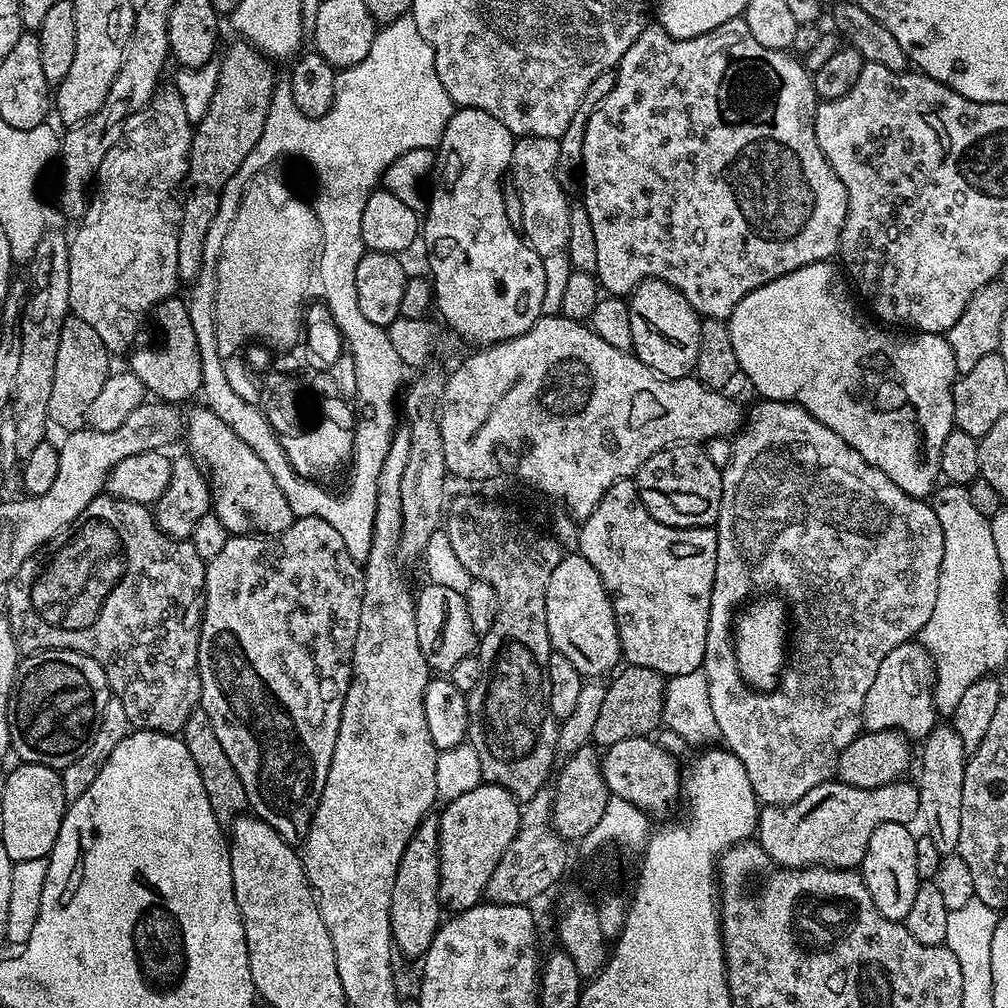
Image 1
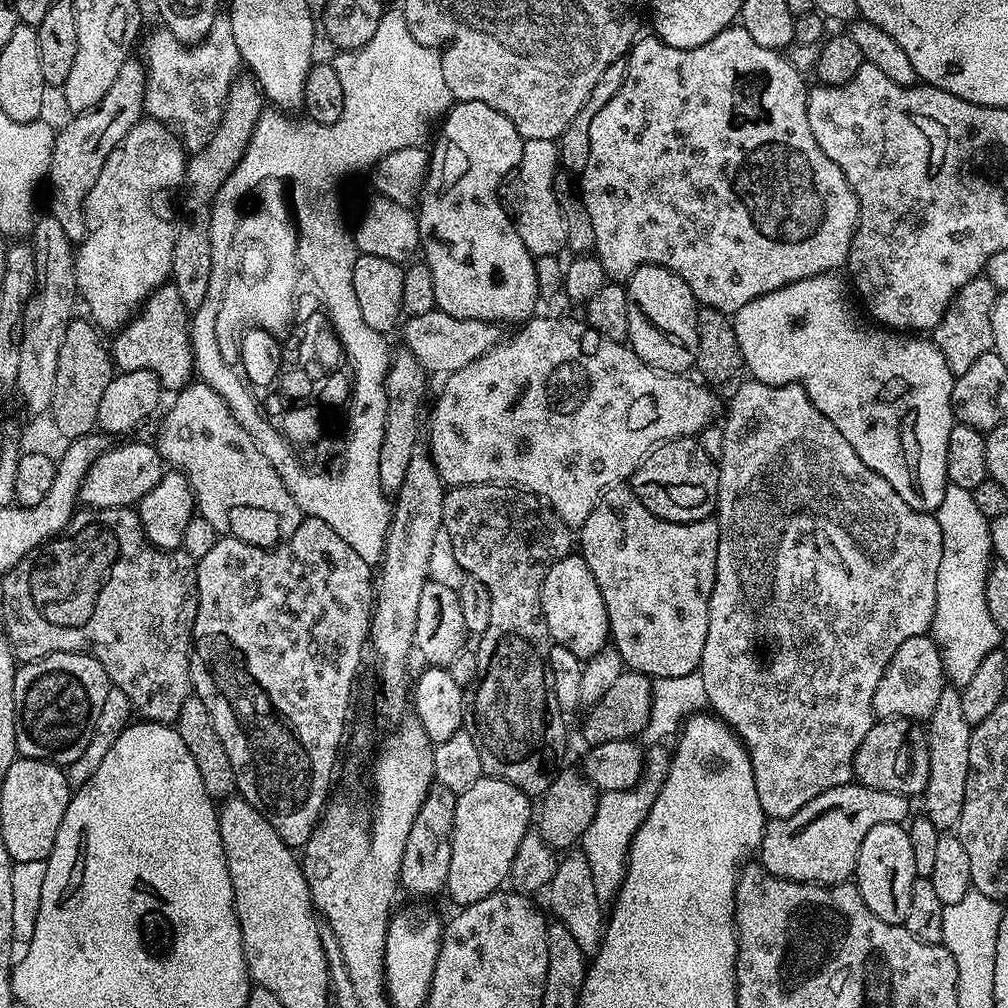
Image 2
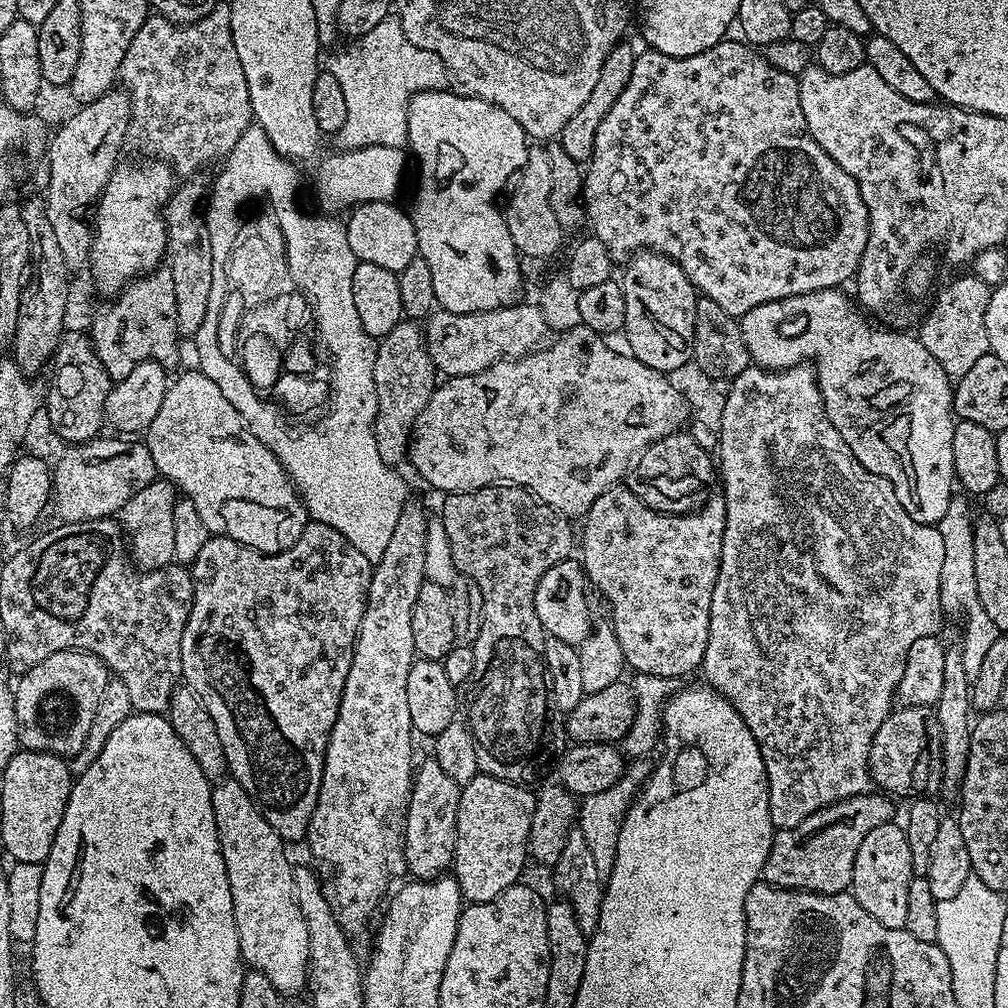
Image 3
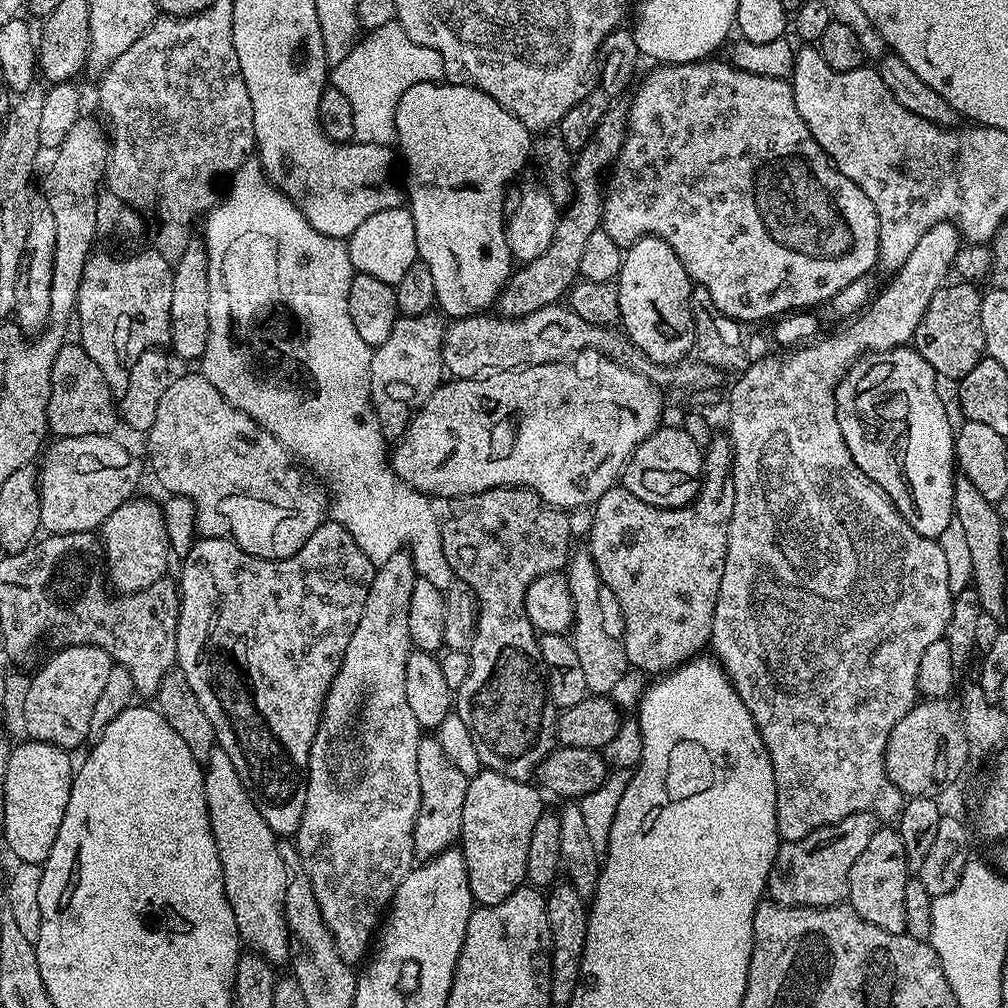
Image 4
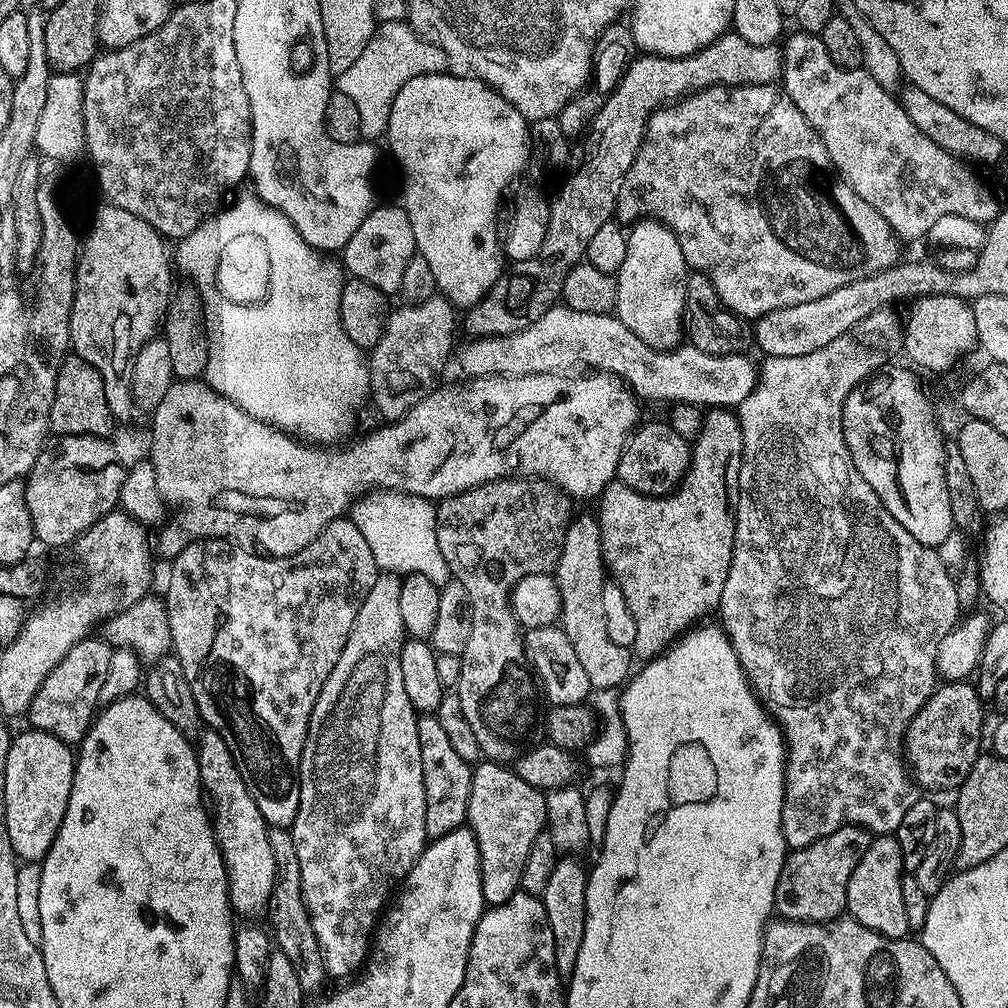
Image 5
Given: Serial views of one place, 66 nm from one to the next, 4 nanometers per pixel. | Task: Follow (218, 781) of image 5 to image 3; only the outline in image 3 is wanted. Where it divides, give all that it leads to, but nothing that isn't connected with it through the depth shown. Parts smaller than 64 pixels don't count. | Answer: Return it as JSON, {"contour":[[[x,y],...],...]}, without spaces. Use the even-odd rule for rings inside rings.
{"contour":[[[224,778],[213,787],[212,805],[234,902],[240,958],[249,969],[266,974],[285,997],[295,997],[308,983],[309,934],[294,898],[294,864],[288,861],[285,841],[236,780]]]}

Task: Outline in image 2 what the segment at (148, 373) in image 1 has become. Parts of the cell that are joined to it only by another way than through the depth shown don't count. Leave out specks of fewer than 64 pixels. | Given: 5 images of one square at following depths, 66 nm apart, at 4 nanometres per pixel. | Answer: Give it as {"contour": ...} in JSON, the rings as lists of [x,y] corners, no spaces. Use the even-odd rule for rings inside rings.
{"contour":[[[171,282],[155,288],[140,305],[140,311],[115,333],[110,355],[120,372],[150,370],[160,380],[161,389],[179,390],[194,376],[194,358],[188,326],[190,309],[182,302],[178,286]]]}

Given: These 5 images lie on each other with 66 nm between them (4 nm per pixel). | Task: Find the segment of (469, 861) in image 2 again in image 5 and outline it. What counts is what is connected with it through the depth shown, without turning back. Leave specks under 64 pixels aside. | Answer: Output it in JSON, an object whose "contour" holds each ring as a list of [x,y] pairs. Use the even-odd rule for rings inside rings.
{"contour":[[[480,762],[473,767],[466,824],[471,828],[478,842],[485,905],[501,904],[510,899],[515,892],[521,891],[520,879],[522,870],[526,866],[526,854],[530,854],[530,846],[534,846],[534,842],[545,831],[548,823],[548,811],[544,798],[545,793],[530,786],[530,782],[522,782],[522,778],[511,767],[495,762]]]}

